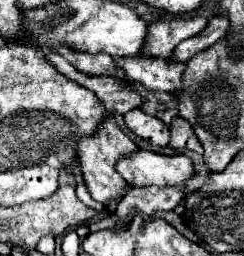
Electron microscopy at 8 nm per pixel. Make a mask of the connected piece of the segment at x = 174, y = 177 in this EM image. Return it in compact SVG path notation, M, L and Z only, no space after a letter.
M138 150L130 158L122 158L116 164L118 174L132 188L164 188L164 186L186 186L194 176L194 164L188 156L164 156L148 150Z

